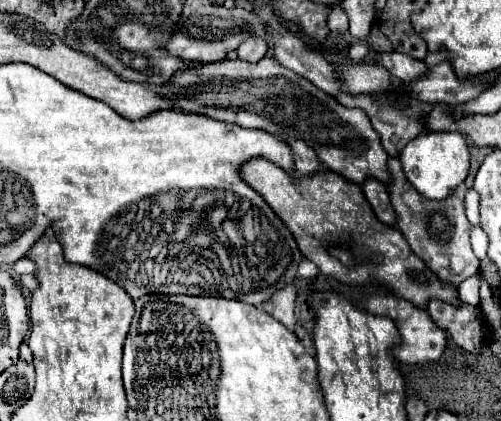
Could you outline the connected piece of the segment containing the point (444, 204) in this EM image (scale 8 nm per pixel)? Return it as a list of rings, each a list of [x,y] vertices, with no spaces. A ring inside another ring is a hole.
[[[389,157],[387,165],[391,173],[391,181],[387,183],[387,189],[389,189],[391,205],[397,213],[397,227],[409,241],[415,255],[419,255],[425,261],[425,265],[439,275],[441,281],[451,281],[453,285],[459,285],[463,279],[475,275],[479,271],[479,259],[477,257],[473,259],[473,251],[469,245],[471,223],[467,221],[463,211],[463,197],[467,193],[467,187],[461,183],[447,199],[431,201],[423,197],[419,191],[415,191],[415,187],[407,181],[399,157]],[[459,259],[465,261],[465,265],[459,265]]]

